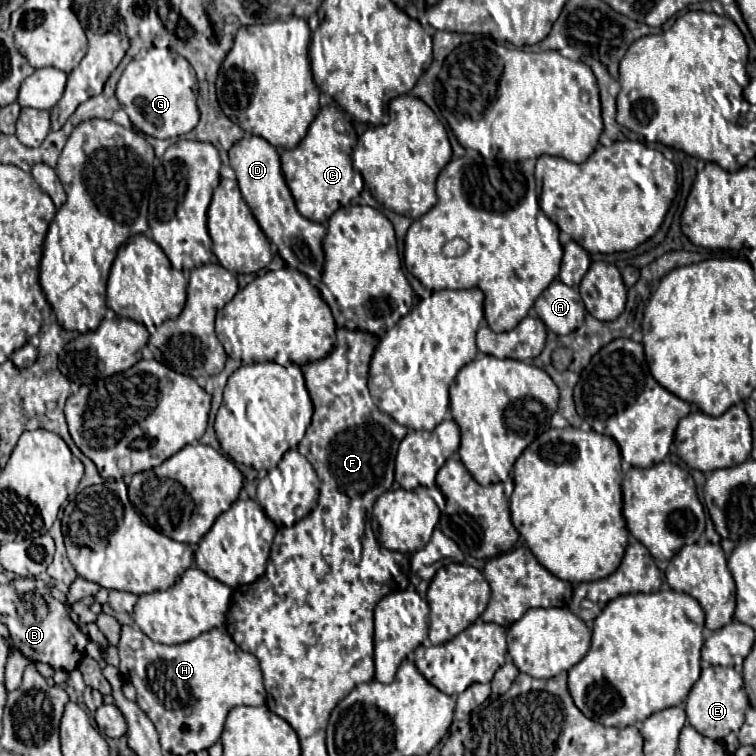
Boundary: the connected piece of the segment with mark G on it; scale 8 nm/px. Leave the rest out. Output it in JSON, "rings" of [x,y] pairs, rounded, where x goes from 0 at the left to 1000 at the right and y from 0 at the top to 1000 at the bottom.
{"rings":[[[197,12],[192,20],[181,24],[180,30],[167,34],[172,54],[168,70],[176,74],[176,79],[163,93],[152,127],[160,143],[168,148],[173,164],[189,177],[213,185],[247,177],[263,161],[258,93],[242,74],[221,66],[225,65],[226,42],[210,24],[208,12]]]}

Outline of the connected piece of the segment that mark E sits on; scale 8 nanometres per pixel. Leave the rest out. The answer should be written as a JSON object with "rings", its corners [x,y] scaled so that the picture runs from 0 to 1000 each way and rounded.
{"rings":[[[935,881],[927,886],[925,899],[917,905],[909,929],[906,929],[906,944],[909,955],[925,966],[930,974],[943,979],[956,979],[967,968],[978,968],[978,963],[985,955],[985,942],[991,937],[988,918],[983,910],[983,897],[970,884],[959,881]]]}

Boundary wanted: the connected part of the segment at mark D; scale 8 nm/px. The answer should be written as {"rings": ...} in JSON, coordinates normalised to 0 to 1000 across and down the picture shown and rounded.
{"rings":[[[324,180],[306,193],[303,217],[311,225],[311,235],[313,235],[319,257],[321,257],[321,265],[327,267],[329,278],[335,280],[335,286],[343,294],[351,312],[361,323],[366,323],[369,339],[380,347],[382,354],[396,357],[406,368],[422,370],[425,360],[427,360],[427,347],[430,347],[425,320],[427,320],[433,304],[427,296],[411,294],[393,280],[390,265],[380,249],[374,228],[372,228],[372,214],[369,214],[366,198],[351,183]]]}

